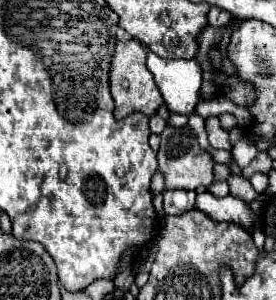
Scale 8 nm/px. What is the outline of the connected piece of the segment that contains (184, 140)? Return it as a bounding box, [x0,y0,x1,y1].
[157,126,213,190]

